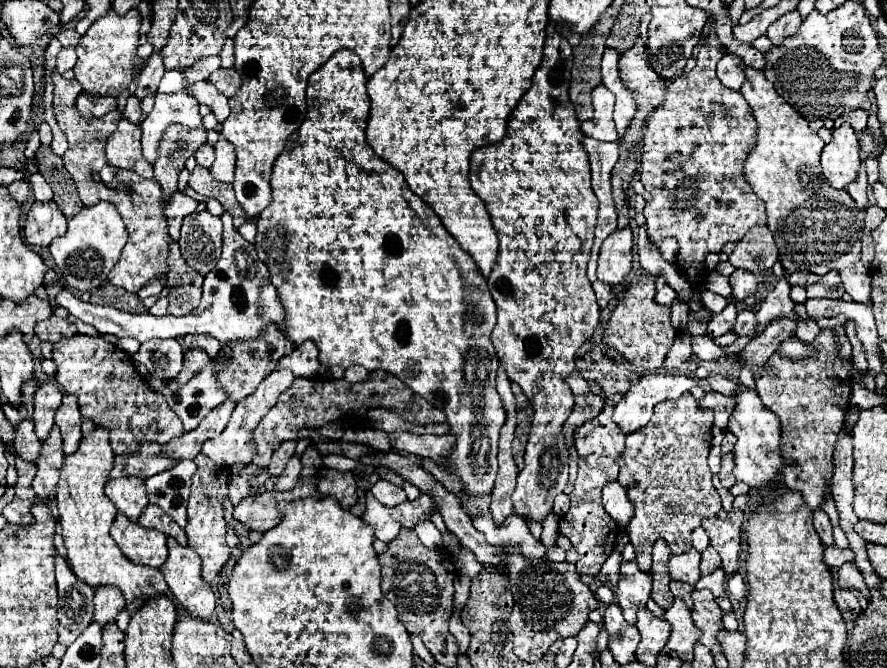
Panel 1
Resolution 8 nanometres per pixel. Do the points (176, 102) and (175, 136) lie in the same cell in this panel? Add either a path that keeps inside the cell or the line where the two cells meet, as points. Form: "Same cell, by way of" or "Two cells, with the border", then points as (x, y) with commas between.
Two cells, with the border (153, 164), (157, 161), (157, 149), (159, 149), (159, 143), (165, 129), (173, 125), (182, 125), (189, 129), (201, 128), (202, 126)

